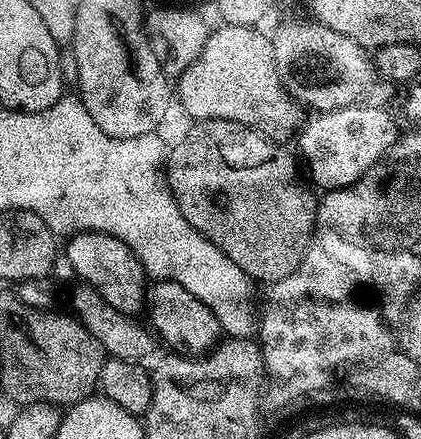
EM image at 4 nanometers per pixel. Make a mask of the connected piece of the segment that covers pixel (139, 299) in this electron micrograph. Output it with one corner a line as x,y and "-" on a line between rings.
93,233
79,234
70,239
67,246
67,258
71,266
80,274
86,285
92,286
94,290
115,311
124,316
132,316
139,309
144,309
145,299
149,294
149,275
143,269
140,259
123,243
116,242
107,235
96,235

